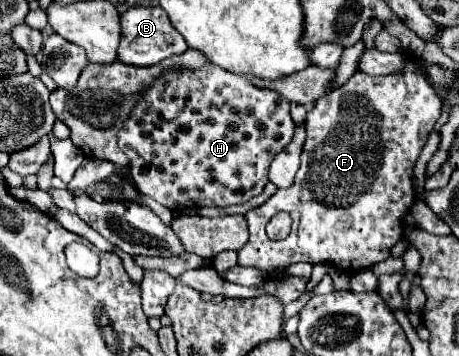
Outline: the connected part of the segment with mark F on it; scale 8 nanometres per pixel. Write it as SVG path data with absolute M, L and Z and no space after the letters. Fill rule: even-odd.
M406 65L404 71L388 75L388 77L372 77L368 73L356 71L342 87L338 87L336 91L330 91L328 95L324 95L324 99L318 99L312 105L312 109L308 111L308 117L306 117L306 141L304 141L304 147L302 147L302 163L300 163L300 169L296 173L296 181L294 181L294 185L290 189L278 189L264 205L260 205L254 211L246 213L248 229L250 229L250 239L238 251L238 265L256 267L260 271L272 273L278 267L288 267L288 265L294 265L294 263L300 263L300 261L308 261L308 263L320 263L320 261L324 261L324 263L332 263L332 265L336 265L336 267L340 267L344 271L360 271L360 269L366 269L370 265L376 265L380 261L386 261L390 257L390 249L398 241L402 241L402 235L404 235L404 217L406 217L406 213L410 211L410 207L412 207L412 203L416 199L416 193L412 189L412 169L414 169L414 165L416 165L416 161L418 161L418 157L422 153L422 147L426 143L428 133L432 131L434 123L440 117L440 109L442 109L440 99L430 89L430 85L426 83L422 71L416 69L416 65ZM280 211L286 211L292 217L292 233L284 241L272 241L266 235L266 225Z

